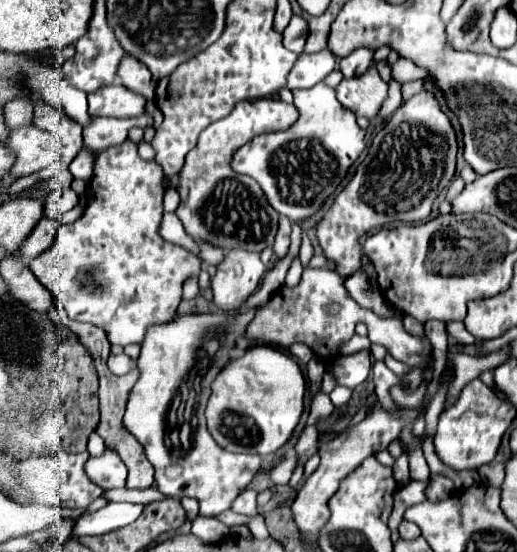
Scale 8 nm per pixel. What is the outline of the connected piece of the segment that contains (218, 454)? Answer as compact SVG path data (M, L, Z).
M251 309L237 319L223 319L223 315L213 313L177 315L173 323L149 327L137 359L141 375L129 393L123 421L155 467L157 489L173 499L197 499L203 517L227 511L261 469L263 459L259 455L241 455L219 447L209 435L203 415L211 381L229 361L227 353L233 349L235 339L243 335L255 311Z

